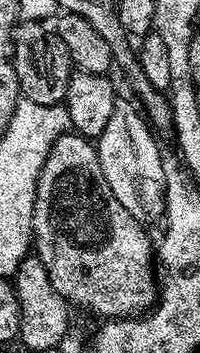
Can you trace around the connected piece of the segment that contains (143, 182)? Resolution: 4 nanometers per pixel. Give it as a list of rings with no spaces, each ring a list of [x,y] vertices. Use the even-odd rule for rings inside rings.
[[[121,97],[112,110],[106,128],[95,141],[99,163],[111,191],[118,198],[119,205],[142,225],[150,225],[155,220],[158,222],[164,216],[166,205],[163,149],[160,149],[153,134],[154,130],[142,110]]]

